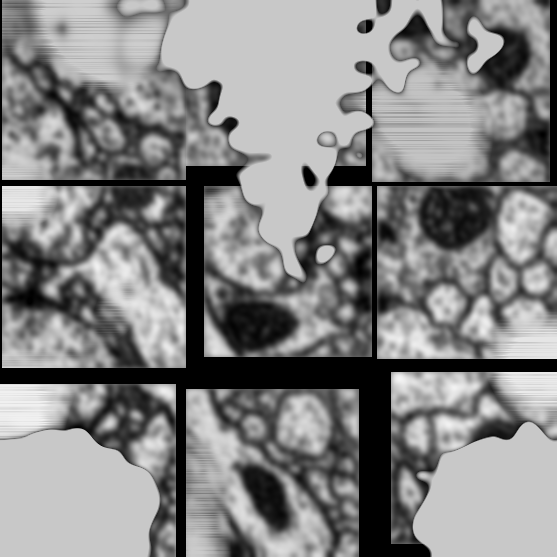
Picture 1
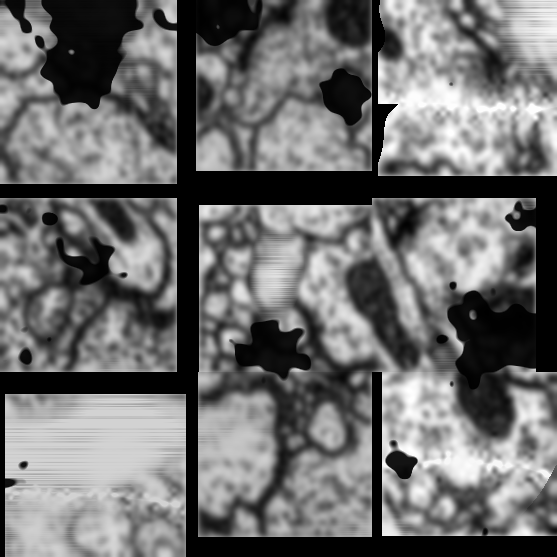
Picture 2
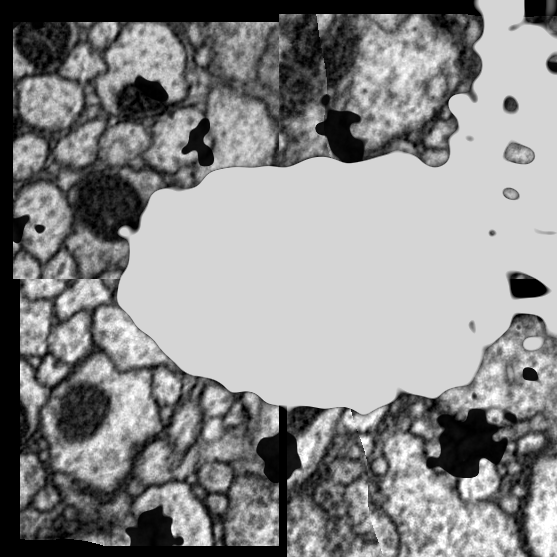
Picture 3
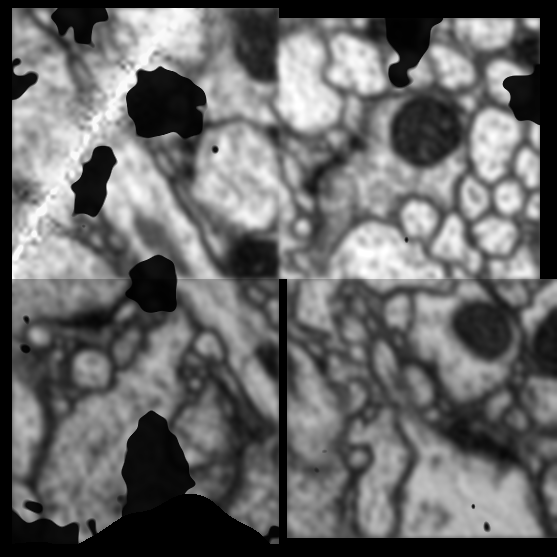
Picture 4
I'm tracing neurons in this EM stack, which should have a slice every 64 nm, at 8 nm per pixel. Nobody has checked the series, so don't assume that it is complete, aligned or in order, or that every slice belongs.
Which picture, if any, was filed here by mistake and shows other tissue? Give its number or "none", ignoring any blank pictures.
none

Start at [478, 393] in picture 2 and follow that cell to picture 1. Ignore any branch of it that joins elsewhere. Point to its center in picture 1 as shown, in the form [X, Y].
[150, 83]

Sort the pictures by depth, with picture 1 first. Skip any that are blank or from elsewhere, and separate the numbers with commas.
1, 4, 3, 2

